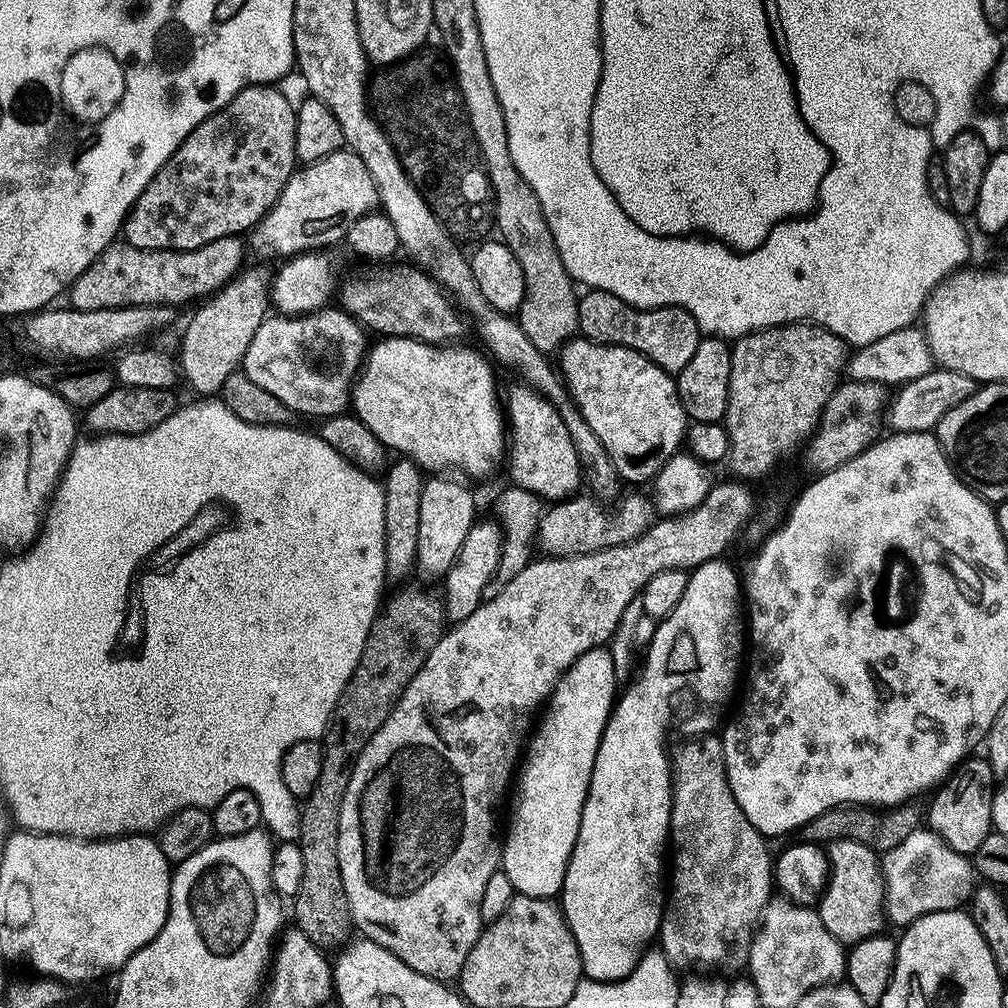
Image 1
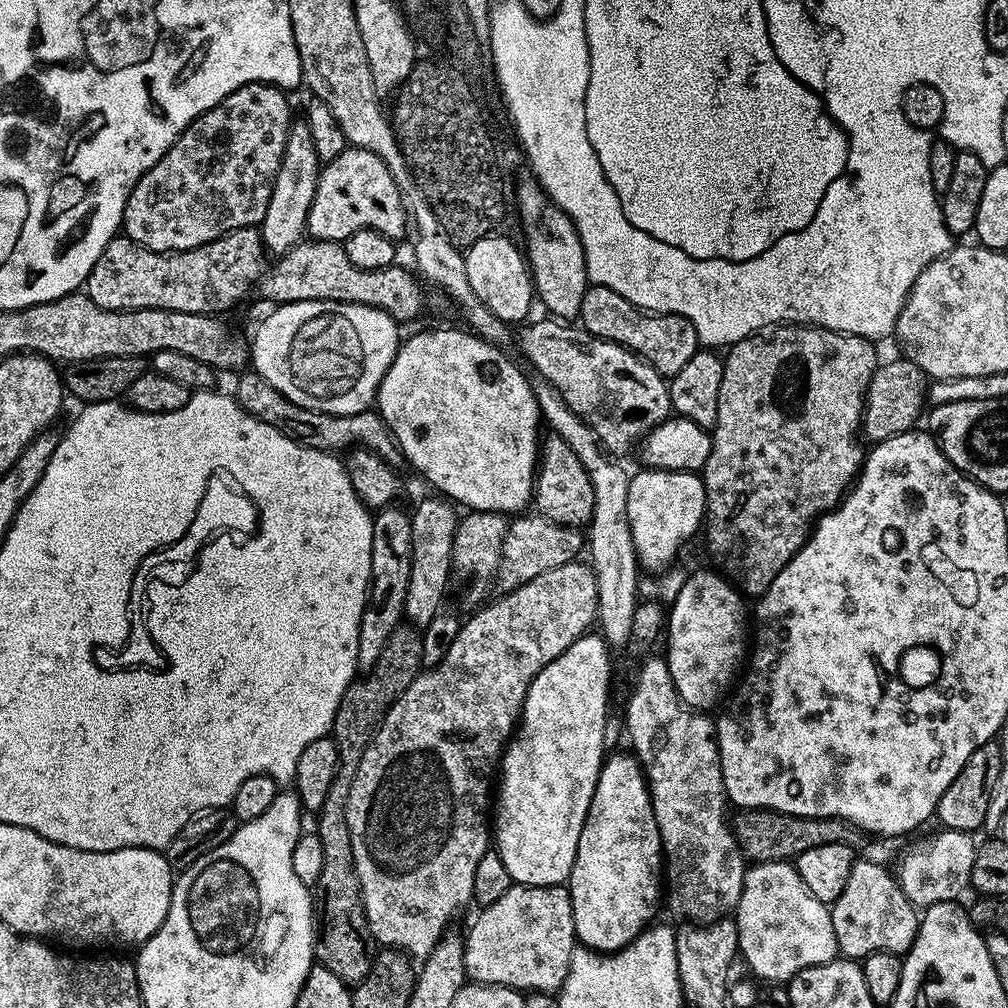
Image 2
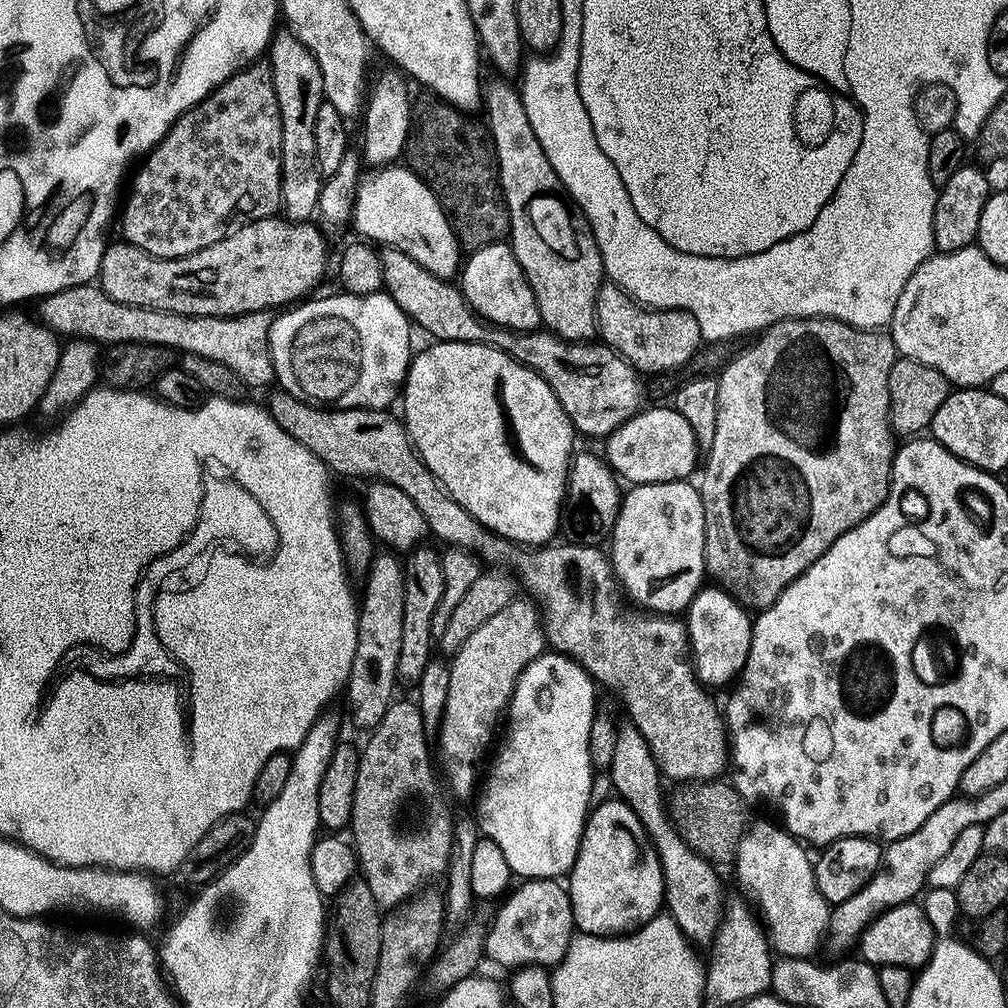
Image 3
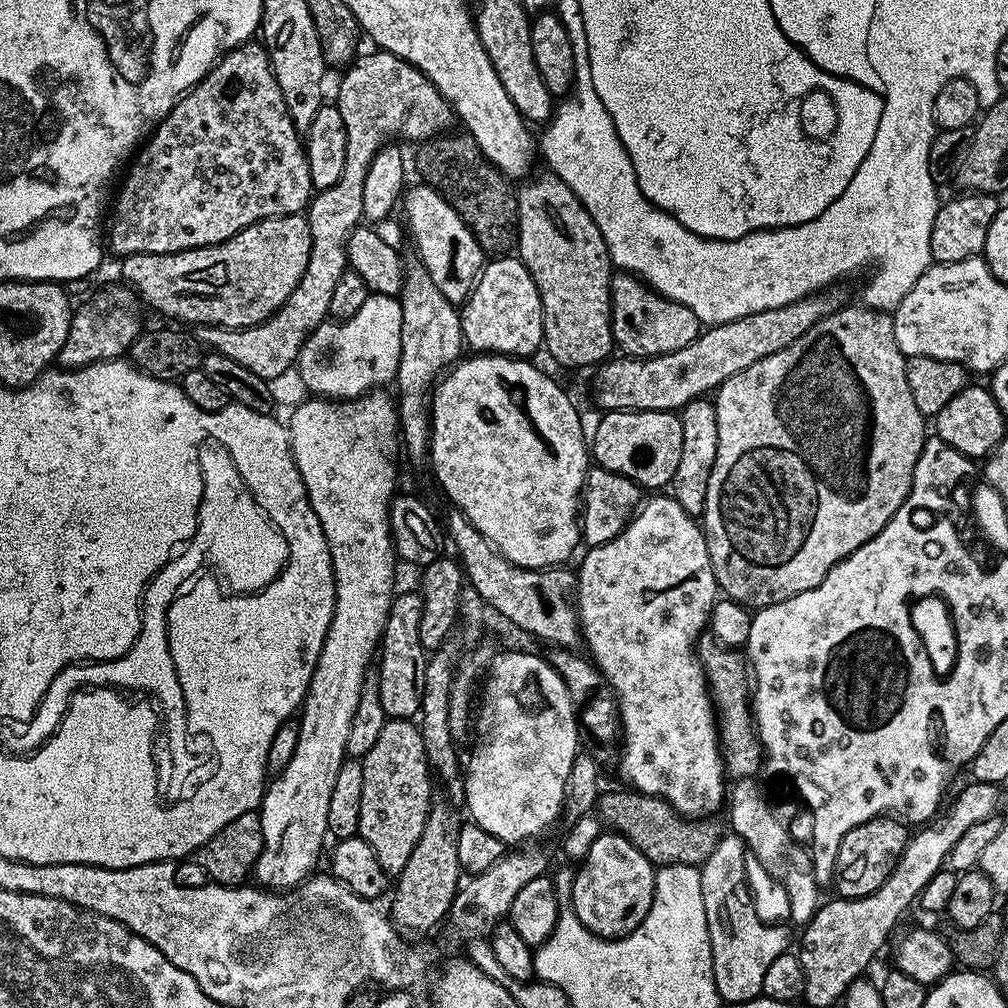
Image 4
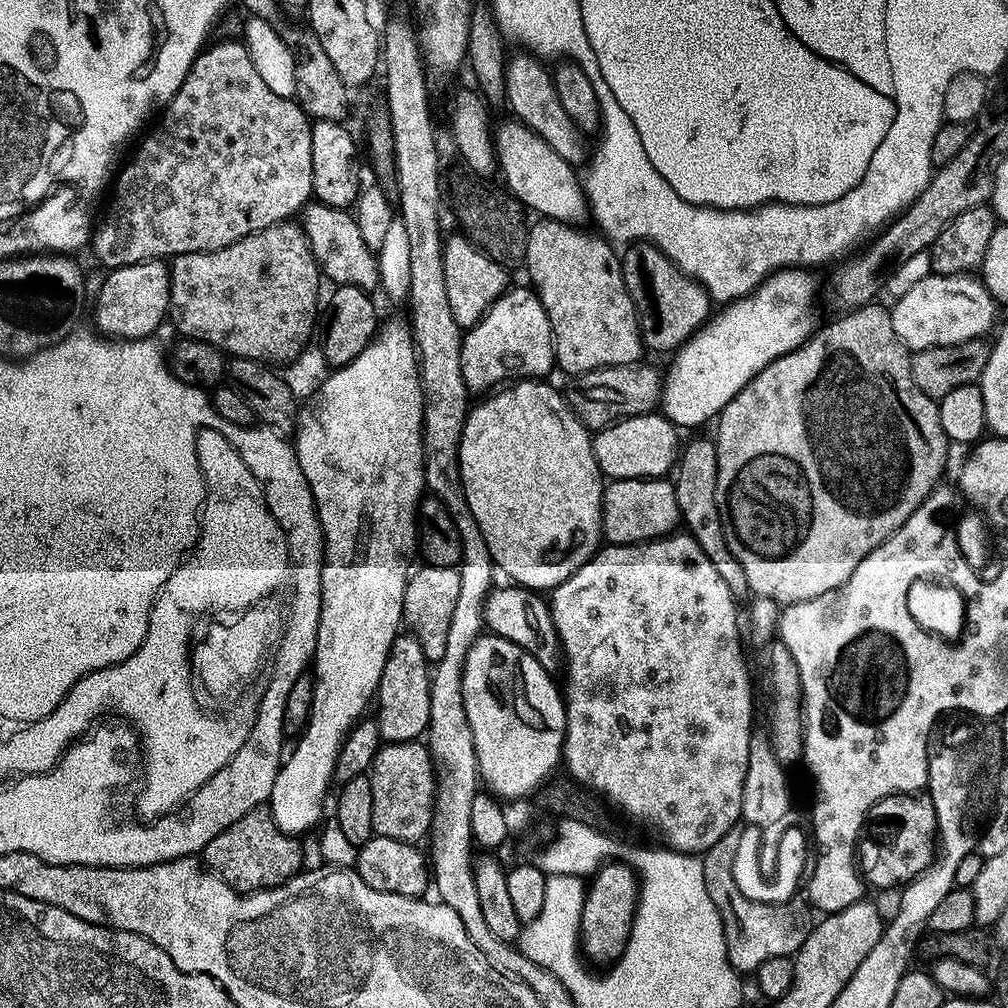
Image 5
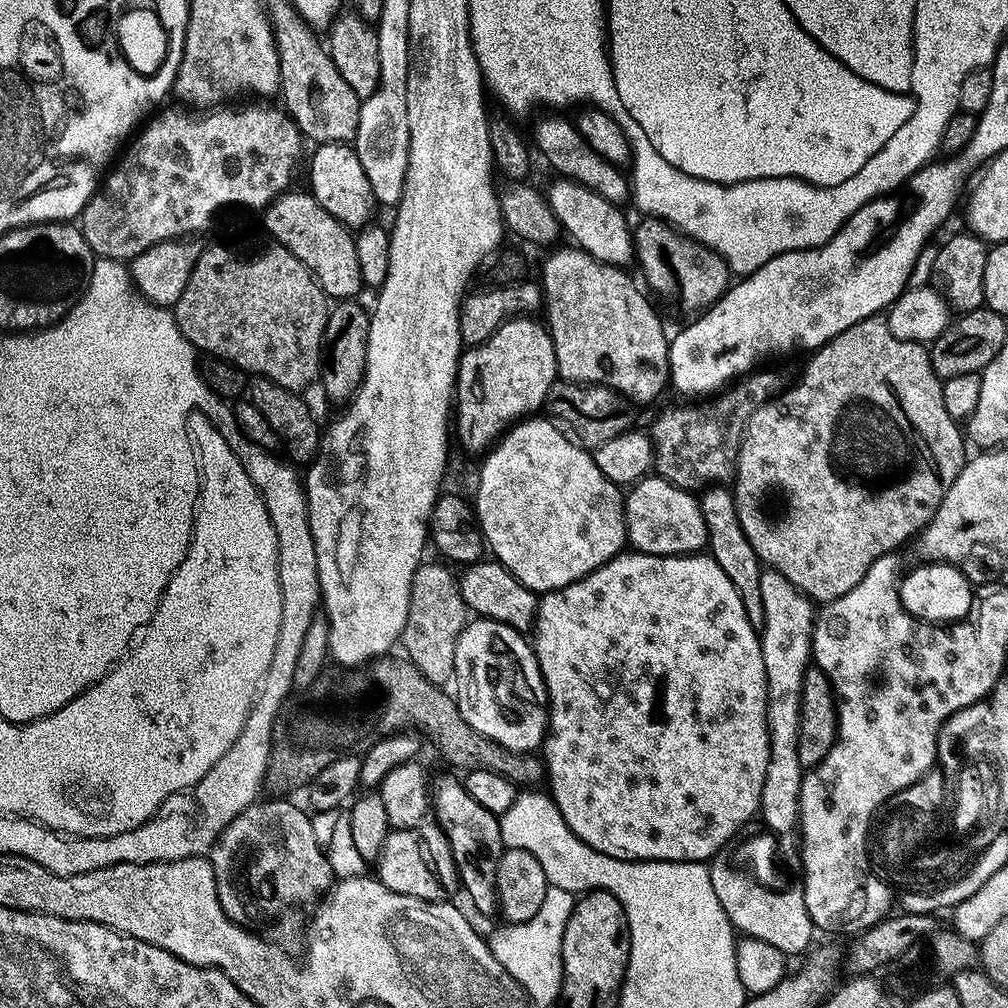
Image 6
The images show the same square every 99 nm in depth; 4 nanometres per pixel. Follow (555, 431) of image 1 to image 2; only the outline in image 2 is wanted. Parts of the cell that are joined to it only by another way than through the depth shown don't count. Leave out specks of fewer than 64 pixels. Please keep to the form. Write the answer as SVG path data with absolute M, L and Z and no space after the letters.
M555 434L545 435L542 440L534 481L534 508L550 522L566 524L579 530L591 521L594 514L594 486L590 486L590 478L582 462L578 462L574 450L570 450L570 446L566 446L566 442L562 442L562 438Z

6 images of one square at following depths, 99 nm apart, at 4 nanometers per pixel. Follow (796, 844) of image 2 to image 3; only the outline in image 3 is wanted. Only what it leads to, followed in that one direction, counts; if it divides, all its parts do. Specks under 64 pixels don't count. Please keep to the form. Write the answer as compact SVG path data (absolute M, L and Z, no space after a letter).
M724 780L699 781L685 788L687 789L681 792L678 804L683 813L680 826L689 846L709 863L718 866L731 863L735 859L737 844L750 822L747 800L738 794L731 783Z

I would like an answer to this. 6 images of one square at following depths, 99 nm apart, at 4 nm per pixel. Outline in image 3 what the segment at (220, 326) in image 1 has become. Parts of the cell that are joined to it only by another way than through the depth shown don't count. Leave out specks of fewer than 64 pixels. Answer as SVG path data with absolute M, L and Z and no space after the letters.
M277 30L266 53L272 70L272 85L278 98L282 118L282 150L280 151L280 202L287 219L308 222L317 215L320 191L325 177L318 166L318 138L314 138L314 122L318 122L318 106L325 104L322 70L310 50L298 42L294 33Z

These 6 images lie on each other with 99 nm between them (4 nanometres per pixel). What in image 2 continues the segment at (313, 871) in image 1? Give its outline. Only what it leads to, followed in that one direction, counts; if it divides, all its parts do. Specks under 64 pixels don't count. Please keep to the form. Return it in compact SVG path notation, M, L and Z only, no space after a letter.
M411 626L396 628L394 634L390 634L390 638L374 667L367 669L359 678L353 679L347 690L342 693L340 705L336 707L336 717L332 720L330 737L337 746L337 768L333 774L333 781L330 782L329 792L315 817L317 820L316 828L314 828L315 835L320 838L320 849L322 850L322 870L318 874L318 882L314 886L314 920L318 925L314 956L319 967L330 969L338 979L349 986L360 984L370 975L374 959L373 949L368 949L368 944L370 945L368 919L362 902L358 874L352 858L350 830L346 826L346 806L350 798L350 786L354 786L354 774L358 774L358 762L362 762L362 754L366 754L374 734L380 729L382 718L390 710L392 703L404 693L406 686L410 686L410 682L414 682L414 678L419 676L422 671L420 663L422 642L420 638L421 633Z

